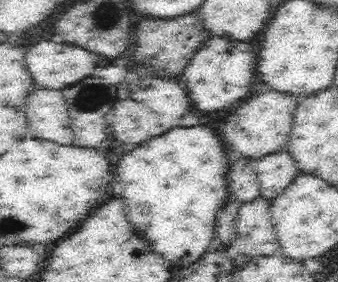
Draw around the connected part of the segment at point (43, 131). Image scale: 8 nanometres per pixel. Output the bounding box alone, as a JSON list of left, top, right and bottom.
[26,88,74,144]

